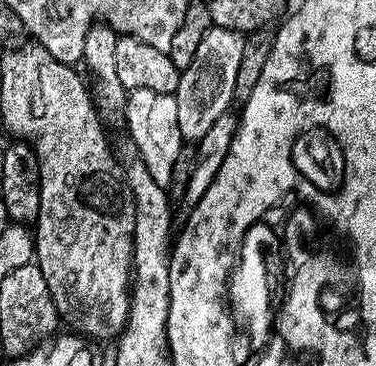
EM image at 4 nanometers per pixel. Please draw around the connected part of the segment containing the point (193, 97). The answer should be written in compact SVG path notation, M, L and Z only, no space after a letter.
M210 28L200 41L200 47L192 57L192 63L181 69L182 77L174 91L176 98L176 126L180 126L183 141L197 142L220 118L220 114L231 111L236 73L243 56L243 33Z

